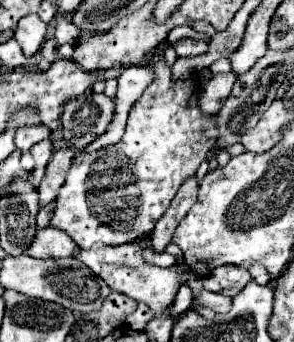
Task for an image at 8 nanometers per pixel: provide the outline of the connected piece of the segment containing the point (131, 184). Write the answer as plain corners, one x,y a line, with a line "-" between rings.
158,51
148,63
154,71
152,83
146,87
146,91
140,95
140,99
132,105
128,115
126,133
120,143
112,147
104,147
100,151
84,155
84,159
76,159
76,163
70,167
64,185
60,187
60,193
56,197
56,207
50,219
50,225
68,233
74,243
82,249
92,247
94,243
106,243
106,245
124,245
140,239
142,235
150,235
154,229
154,223
162,217
170,201
174,199
178,187
196,175
196,169
204,161
206,153
216,145
218,141
218,123
214,115
206,115
198,107
198,95
200,87
196,81
174,81
172,69
166,65
164,55

